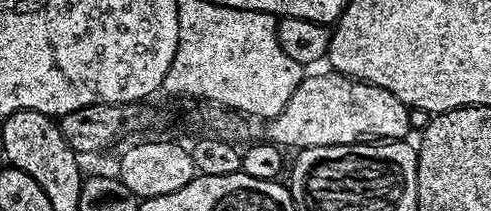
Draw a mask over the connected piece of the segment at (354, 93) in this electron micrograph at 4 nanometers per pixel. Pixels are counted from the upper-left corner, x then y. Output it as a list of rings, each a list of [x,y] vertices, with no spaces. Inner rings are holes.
[[[326,73],[315,74],[312,78],[311,75],[304,77],[283,110],[281,122],[288,126],[287,138],[295,148],[352,146],[358,142],[403,140],[412,133],[409,124],[409,107],[401,100],[397,100],[393,92],[380,86],[373,86],[370,82],[360,82],[358,78],[349,78],[346,74]]]

